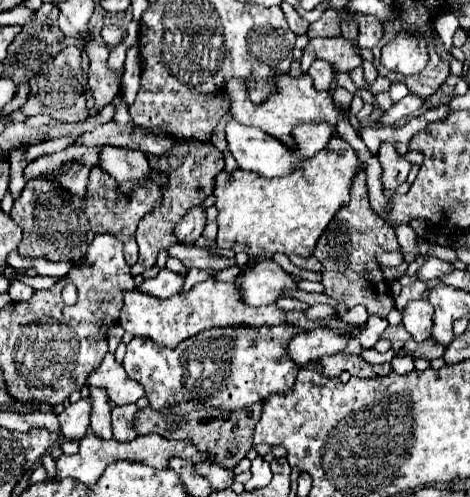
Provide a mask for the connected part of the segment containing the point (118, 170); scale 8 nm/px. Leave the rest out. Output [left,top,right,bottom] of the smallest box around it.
[98,146,168,188]

